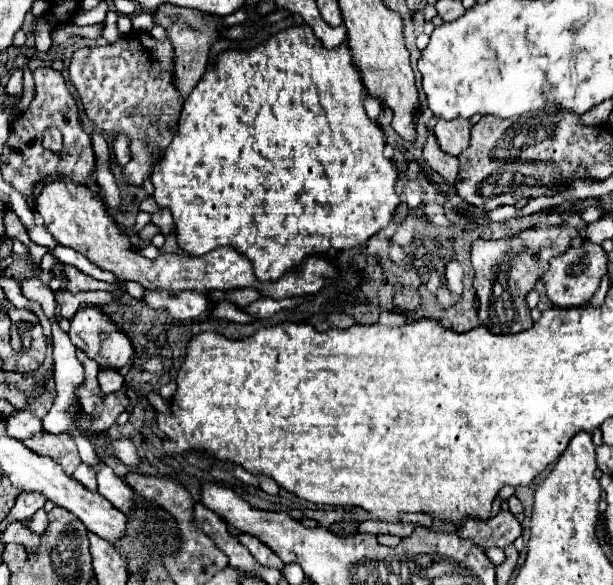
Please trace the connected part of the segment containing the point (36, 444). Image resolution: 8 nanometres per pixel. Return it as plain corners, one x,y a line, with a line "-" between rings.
39,432
33,438
23,440
23,444
27,444
27,448
31,448
35,454
43,454
43,456
53,458
63,468
63,472
67,476
71,476
75,472
75,468
81,464
75,442
65,434
49,436
47,432

